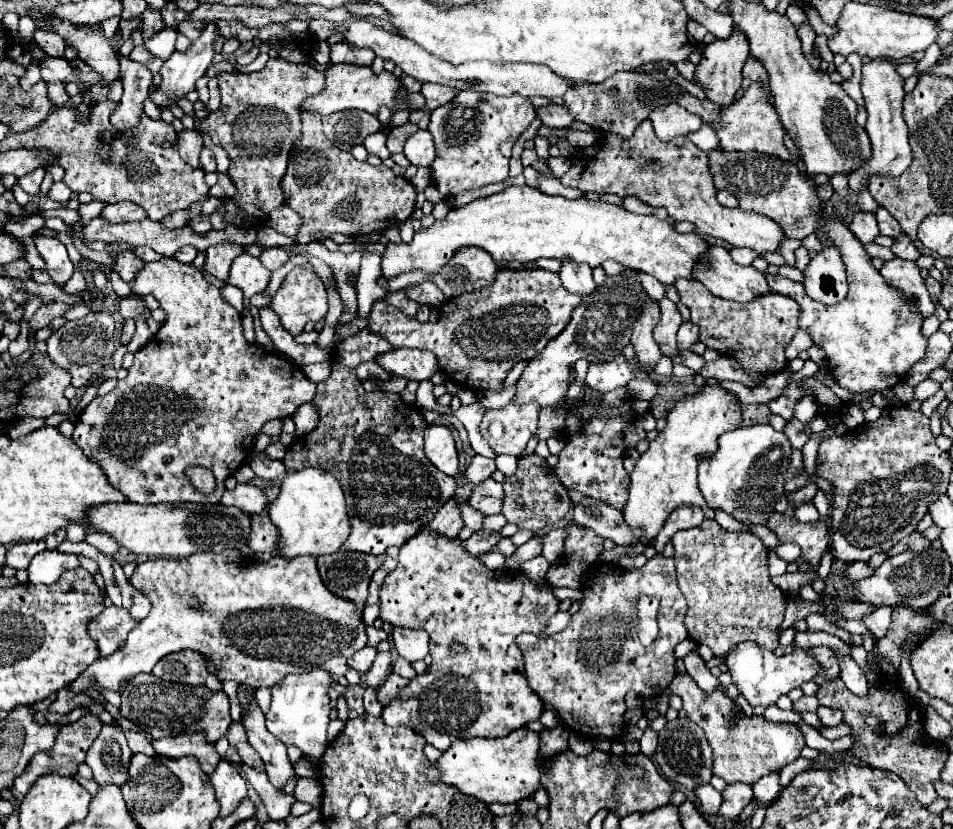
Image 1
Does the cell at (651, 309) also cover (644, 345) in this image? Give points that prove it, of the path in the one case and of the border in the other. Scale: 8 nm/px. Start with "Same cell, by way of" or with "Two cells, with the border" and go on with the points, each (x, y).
Same cell, by way of (644, 341)

